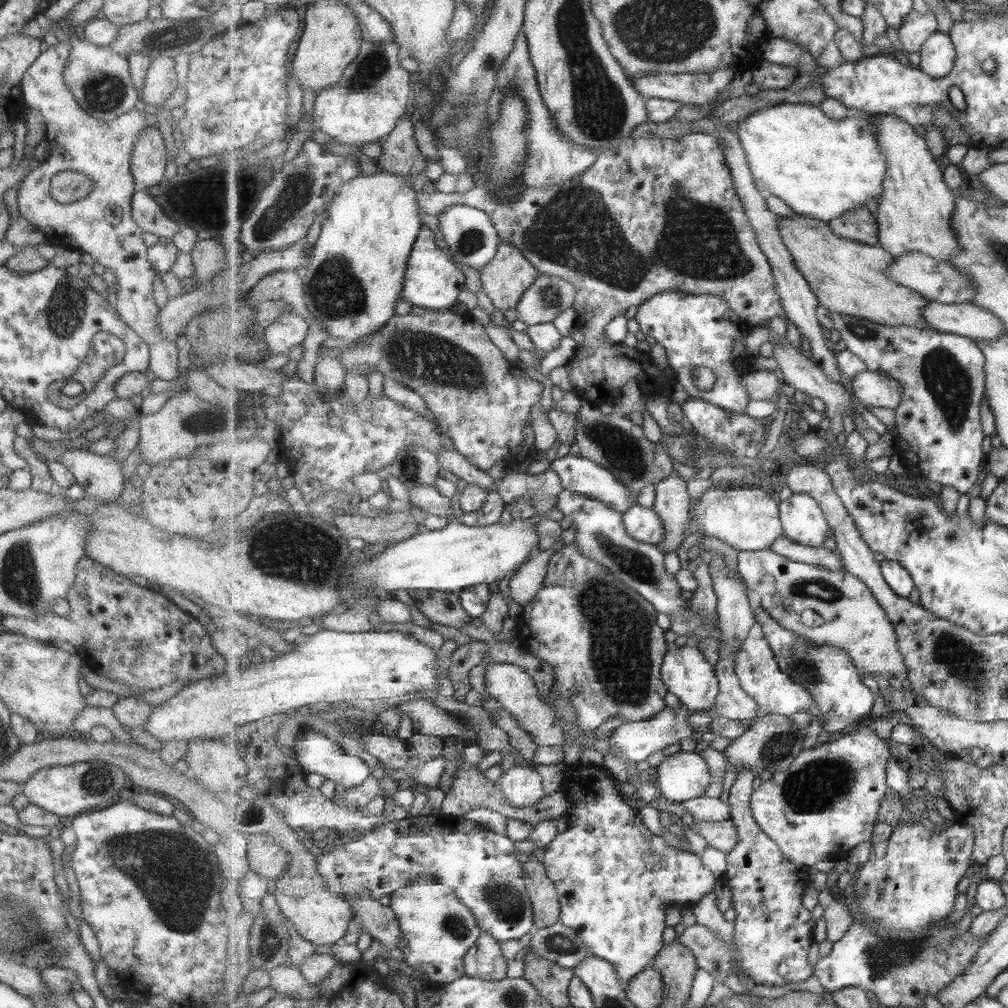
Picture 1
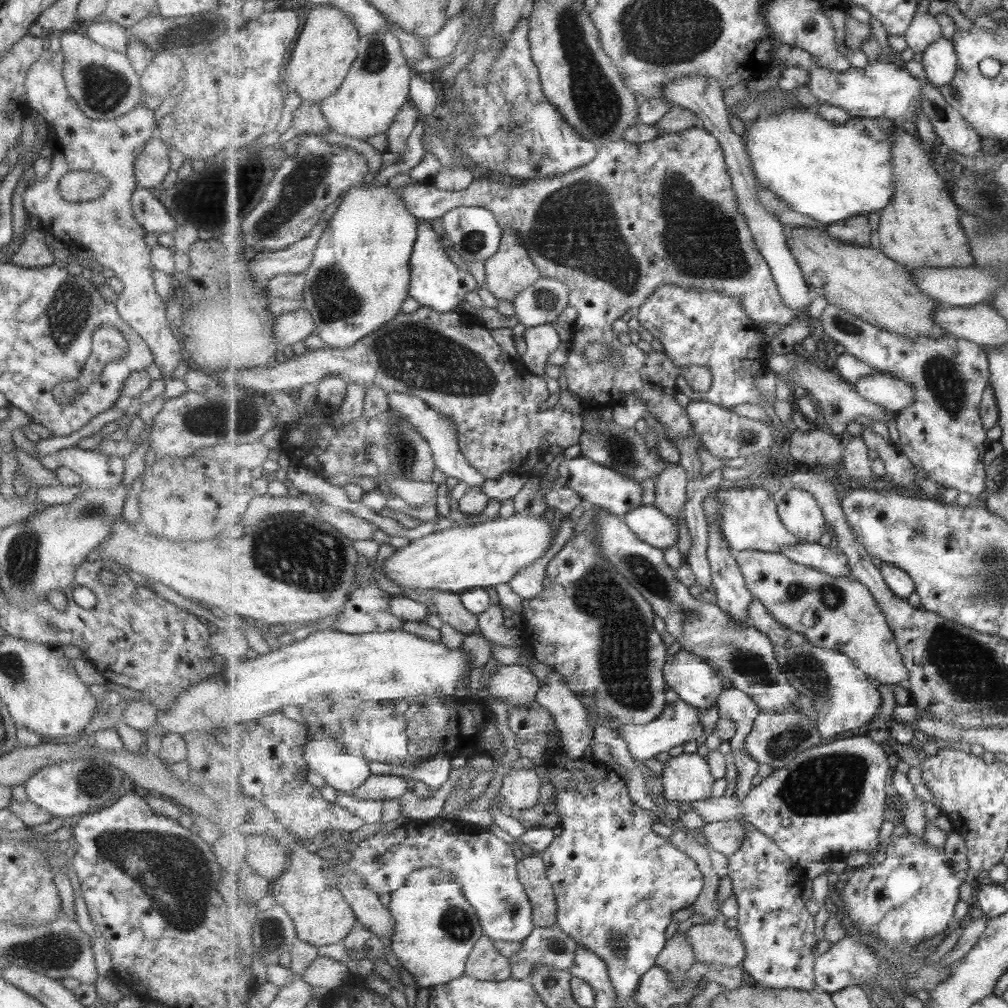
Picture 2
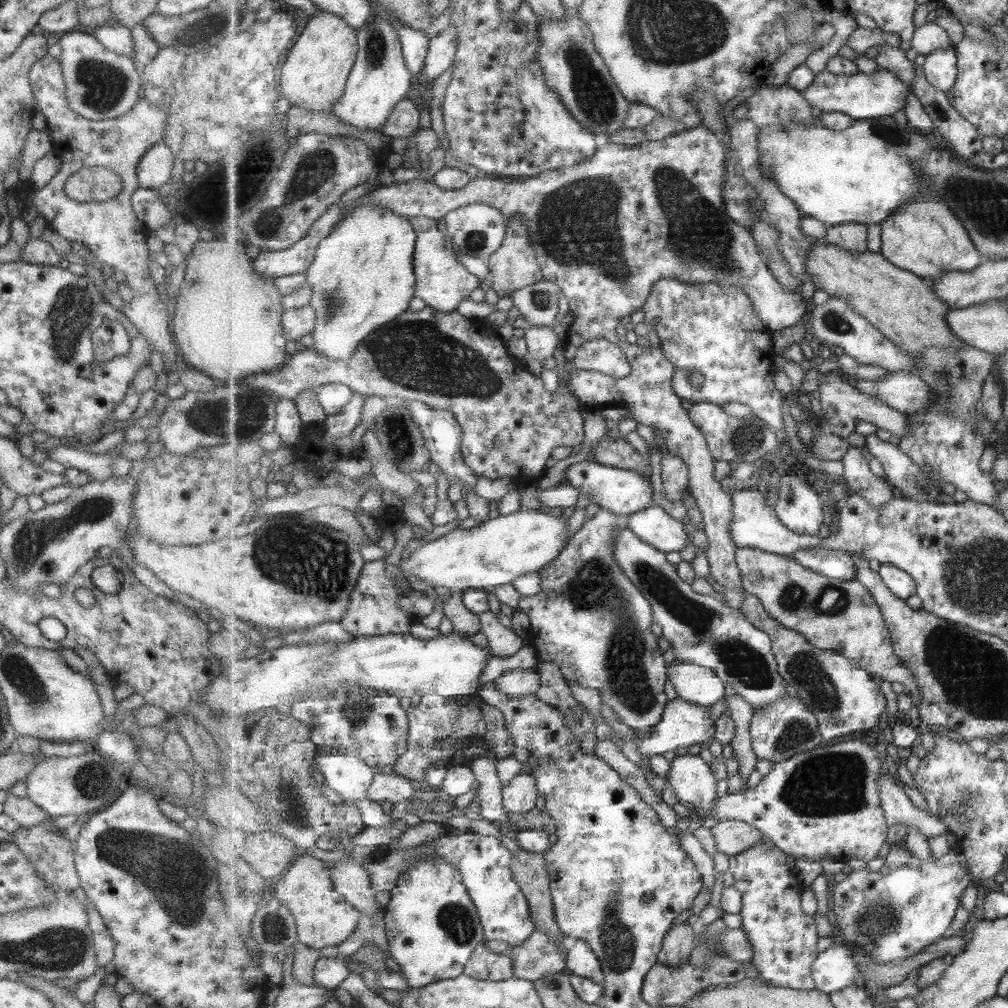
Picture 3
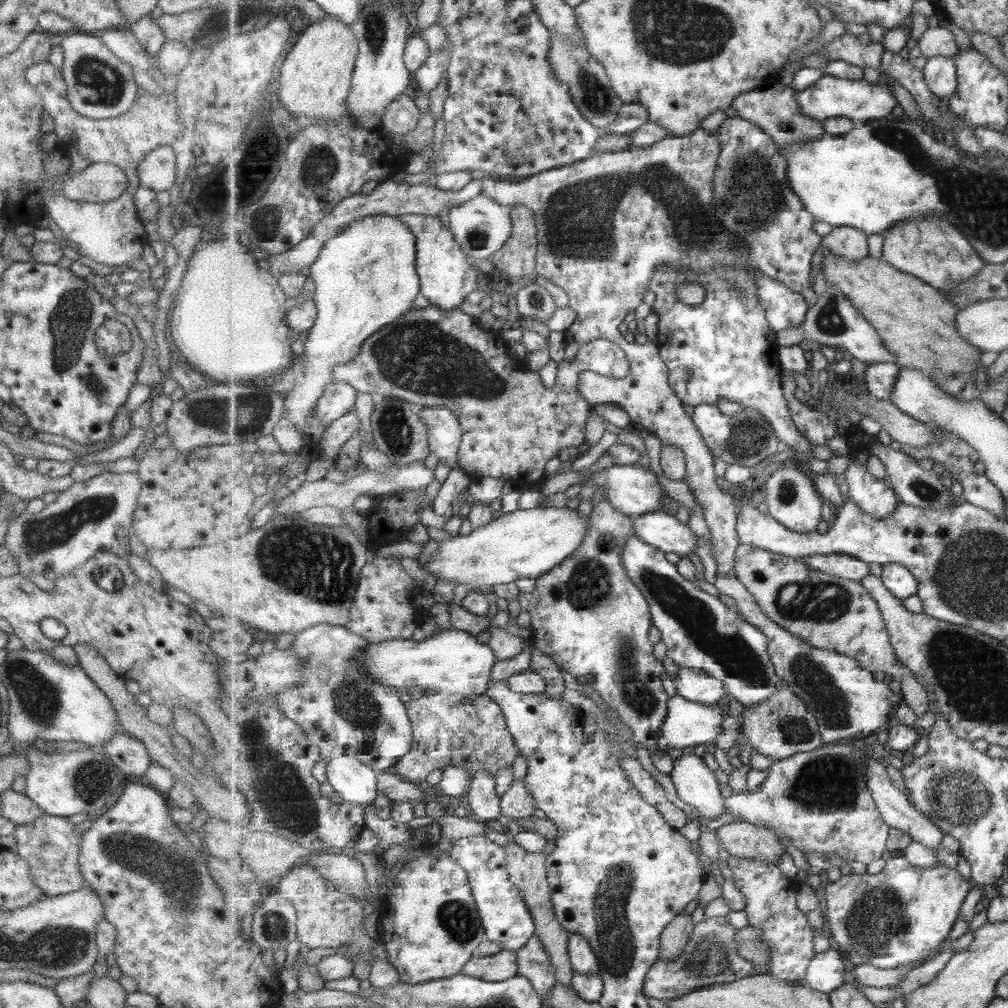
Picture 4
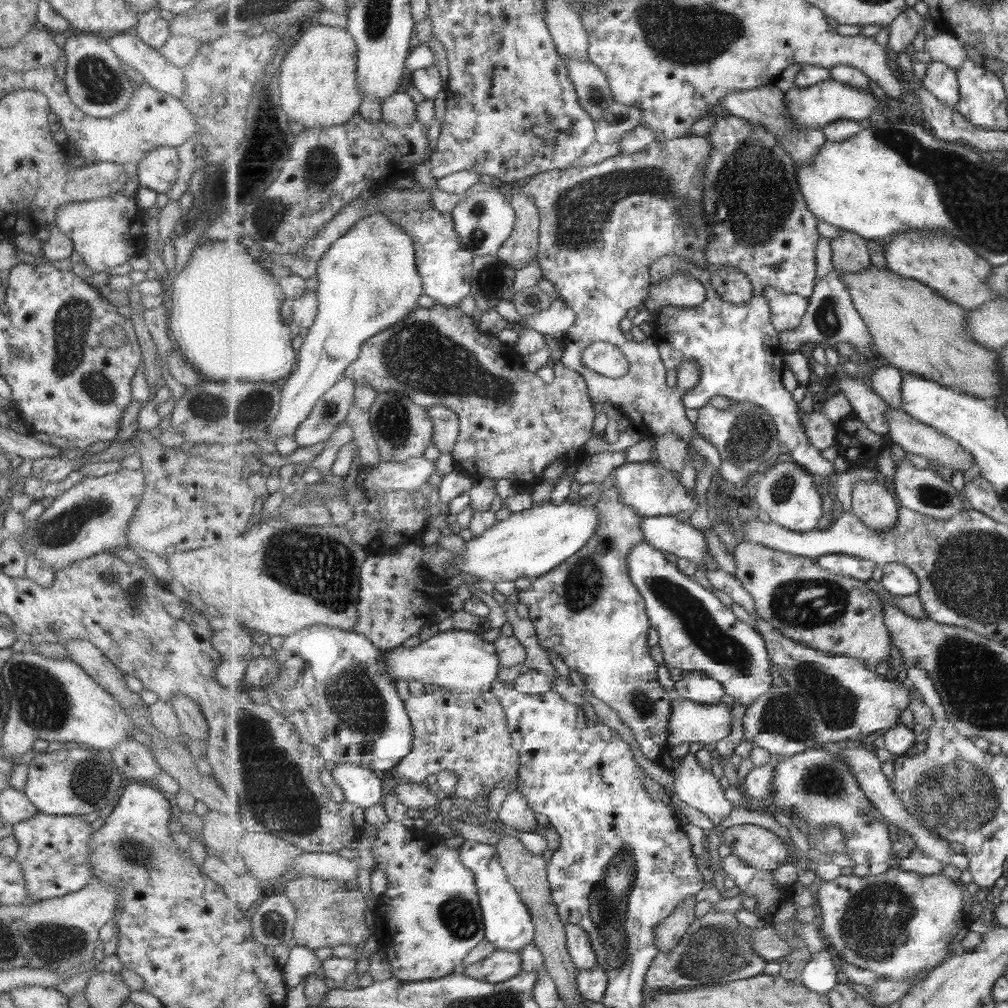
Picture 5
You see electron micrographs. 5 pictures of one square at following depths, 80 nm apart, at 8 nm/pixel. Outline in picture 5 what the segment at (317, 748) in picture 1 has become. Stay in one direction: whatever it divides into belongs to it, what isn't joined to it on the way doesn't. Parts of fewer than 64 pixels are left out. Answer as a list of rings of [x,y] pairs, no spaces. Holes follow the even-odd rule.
[[[354,762],[336,763],[331,772],[334,782],[344,793],[346,803],[371,808],[383,798],[383,775]]]

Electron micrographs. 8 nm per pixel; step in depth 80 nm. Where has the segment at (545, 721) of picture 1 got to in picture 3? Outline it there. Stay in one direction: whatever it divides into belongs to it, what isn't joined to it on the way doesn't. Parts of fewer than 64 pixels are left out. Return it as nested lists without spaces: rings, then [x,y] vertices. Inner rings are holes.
[[[531,668],[507,669],[495,681],[498,688],[509,696],[531,695],[542,685],[541,675]]]

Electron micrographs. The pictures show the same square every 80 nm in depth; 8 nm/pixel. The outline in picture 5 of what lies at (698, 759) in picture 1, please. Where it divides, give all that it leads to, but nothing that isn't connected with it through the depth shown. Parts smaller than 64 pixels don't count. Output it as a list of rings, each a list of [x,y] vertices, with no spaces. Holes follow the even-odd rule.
[[[694,753],[676,761],[673,793],[687,805],[701,811],[714,824],[723,822],[734,804],[725,798],[720,779],[697,760]]]

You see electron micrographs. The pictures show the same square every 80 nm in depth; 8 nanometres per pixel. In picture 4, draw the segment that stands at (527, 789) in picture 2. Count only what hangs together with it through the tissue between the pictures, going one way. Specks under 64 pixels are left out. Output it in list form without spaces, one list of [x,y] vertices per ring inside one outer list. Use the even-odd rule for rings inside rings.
[[[525,778],[515,780],[513,786],[502,796],[502,814],[513,820],[526,819],[535,812],[535,797],[527,790]]]

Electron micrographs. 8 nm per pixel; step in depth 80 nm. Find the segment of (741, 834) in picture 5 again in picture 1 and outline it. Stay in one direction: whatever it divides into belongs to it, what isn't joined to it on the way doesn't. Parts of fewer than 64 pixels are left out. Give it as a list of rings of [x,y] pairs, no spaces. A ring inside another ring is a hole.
[[[732,819],[719,822],[693,822],[688,826],[693,832],[701,835],[707,846],[730,853],[739,842],[737,827]]]

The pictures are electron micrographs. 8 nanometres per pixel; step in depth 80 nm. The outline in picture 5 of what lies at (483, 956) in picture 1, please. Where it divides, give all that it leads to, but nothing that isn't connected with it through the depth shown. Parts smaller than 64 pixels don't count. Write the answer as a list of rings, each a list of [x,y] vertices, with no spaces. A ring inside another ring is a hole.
[[[496,949],[491,956],[485,957],[485,960],[470,964],[464,974],[481,982],[499,984],[511,981],[511,978],[516,978],[523,970],[525,968],[519,951]]]

